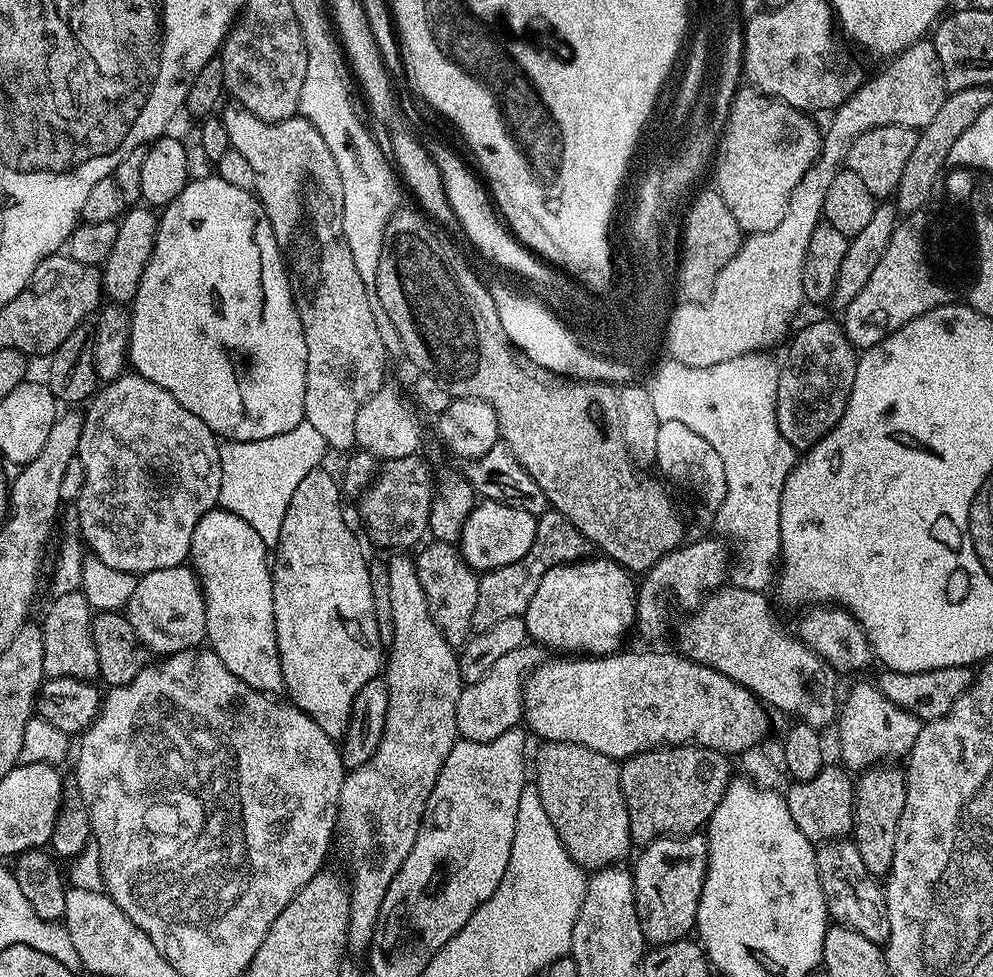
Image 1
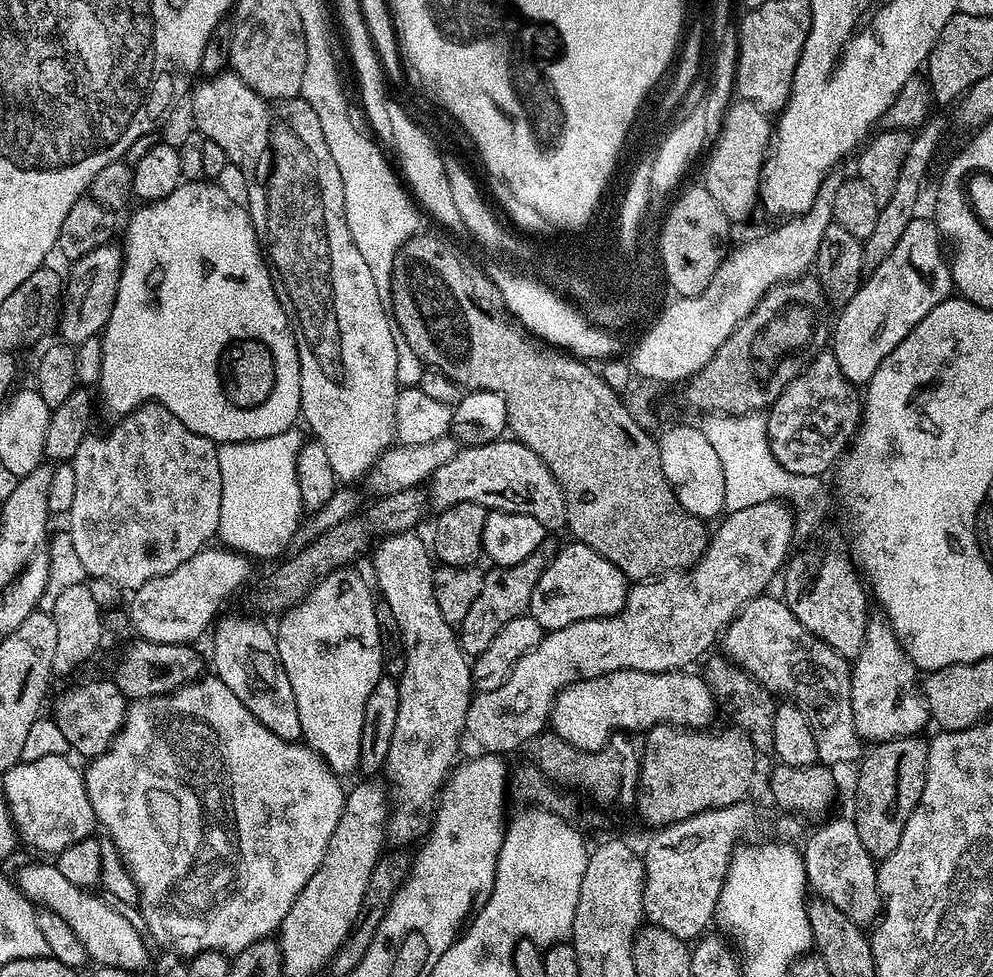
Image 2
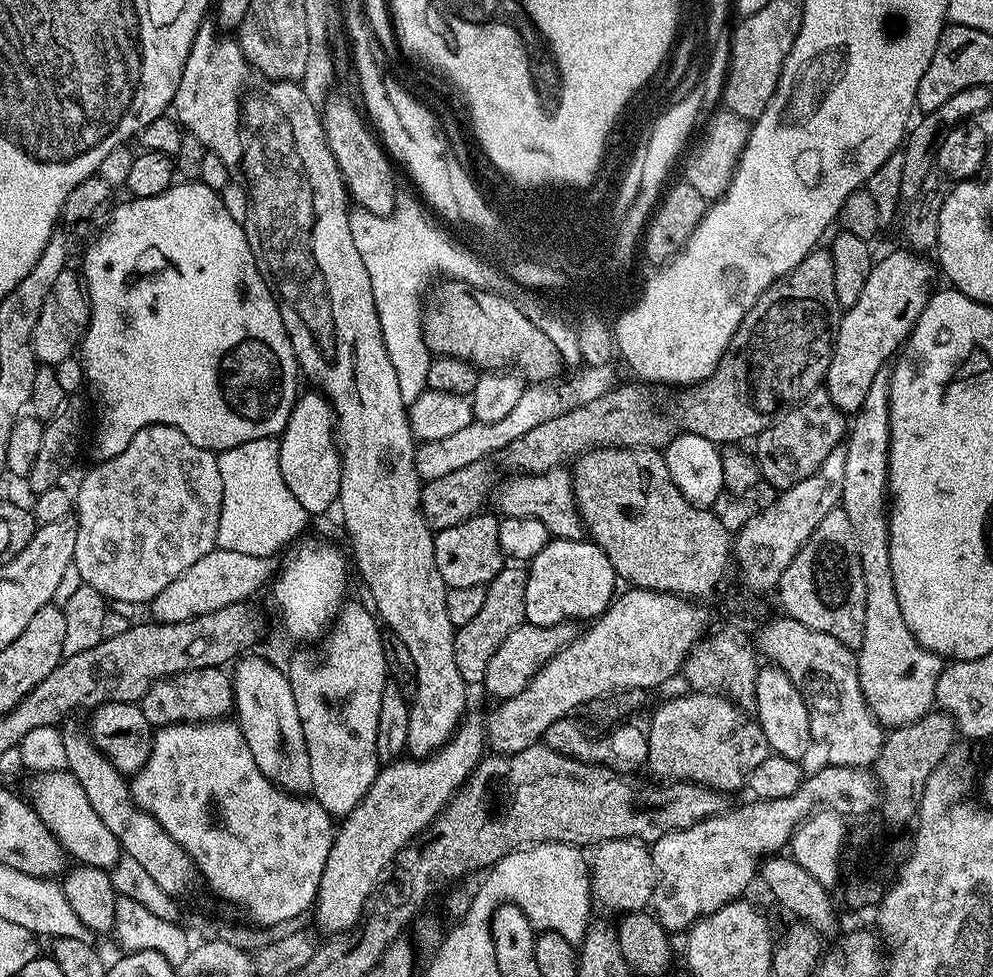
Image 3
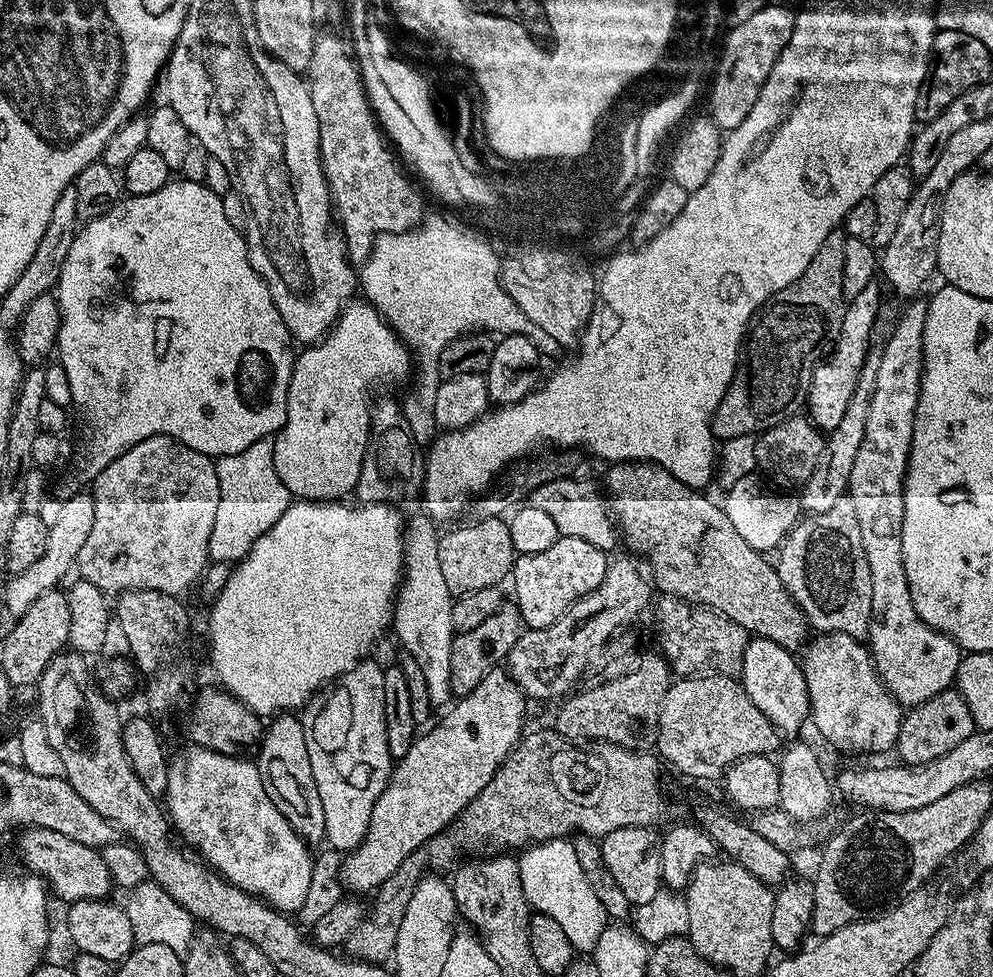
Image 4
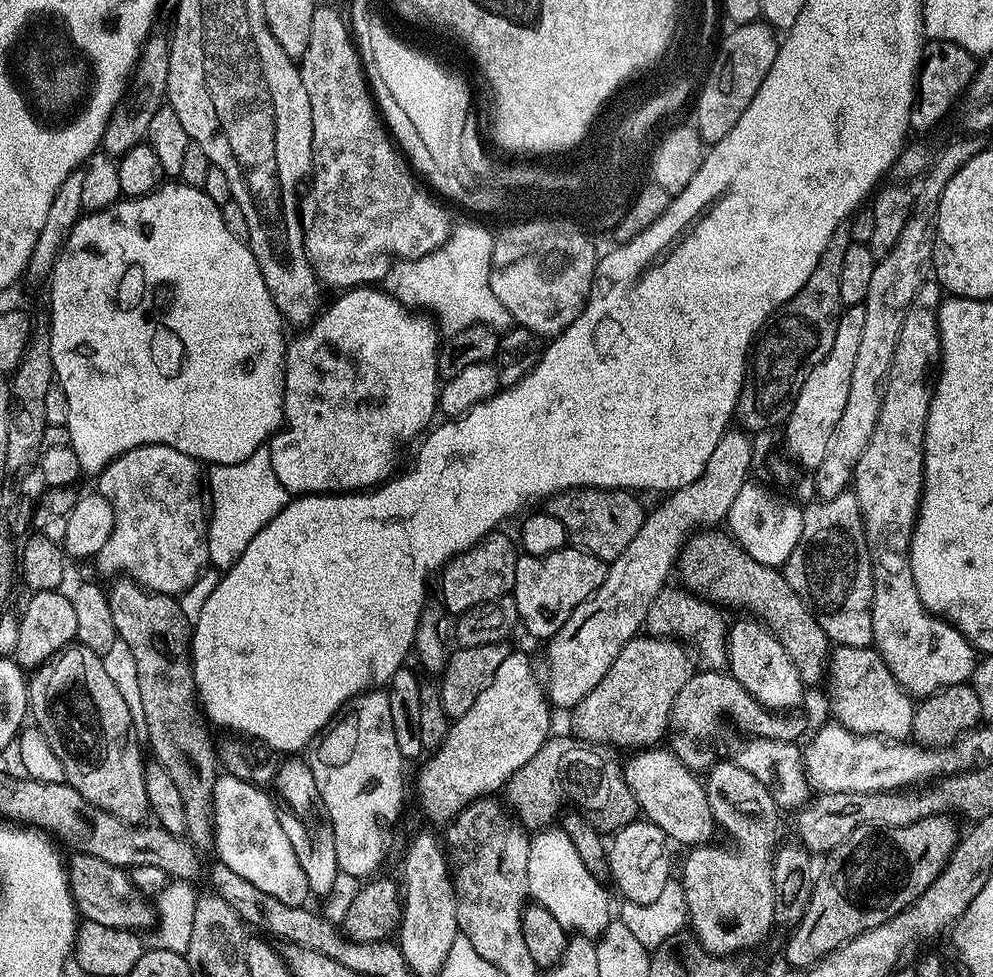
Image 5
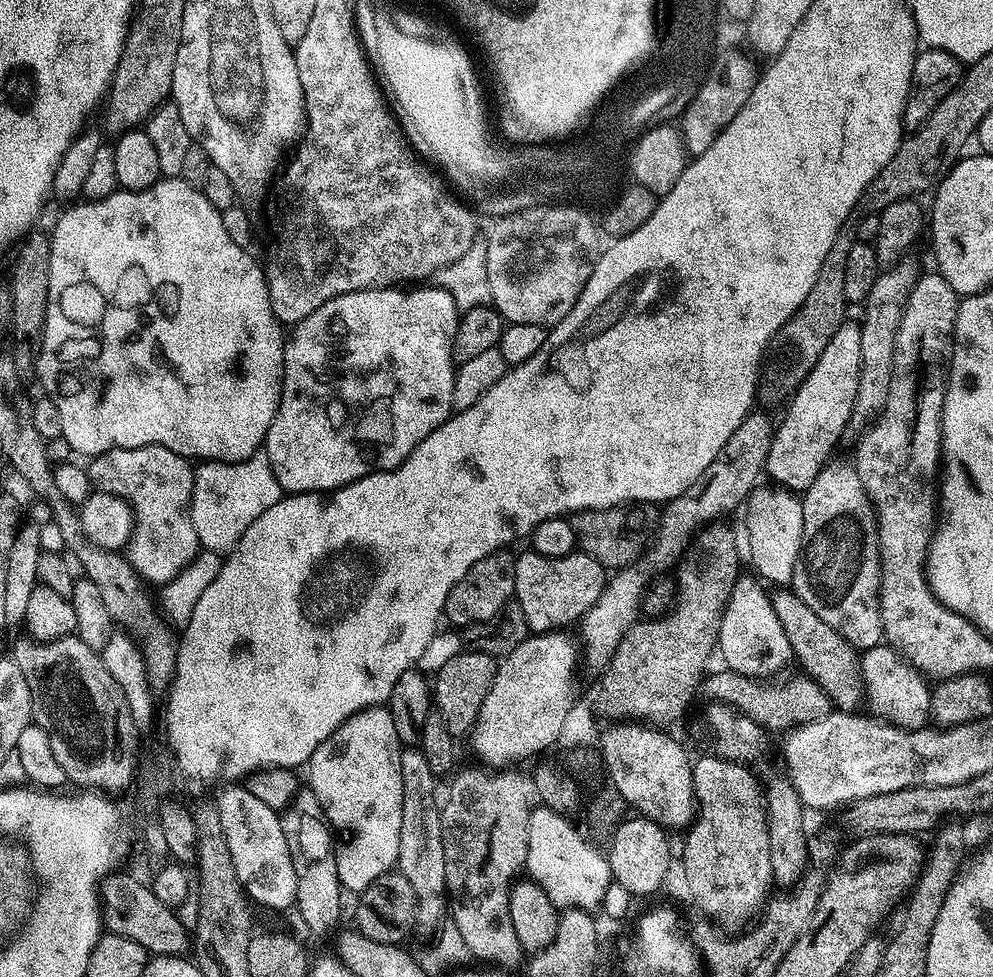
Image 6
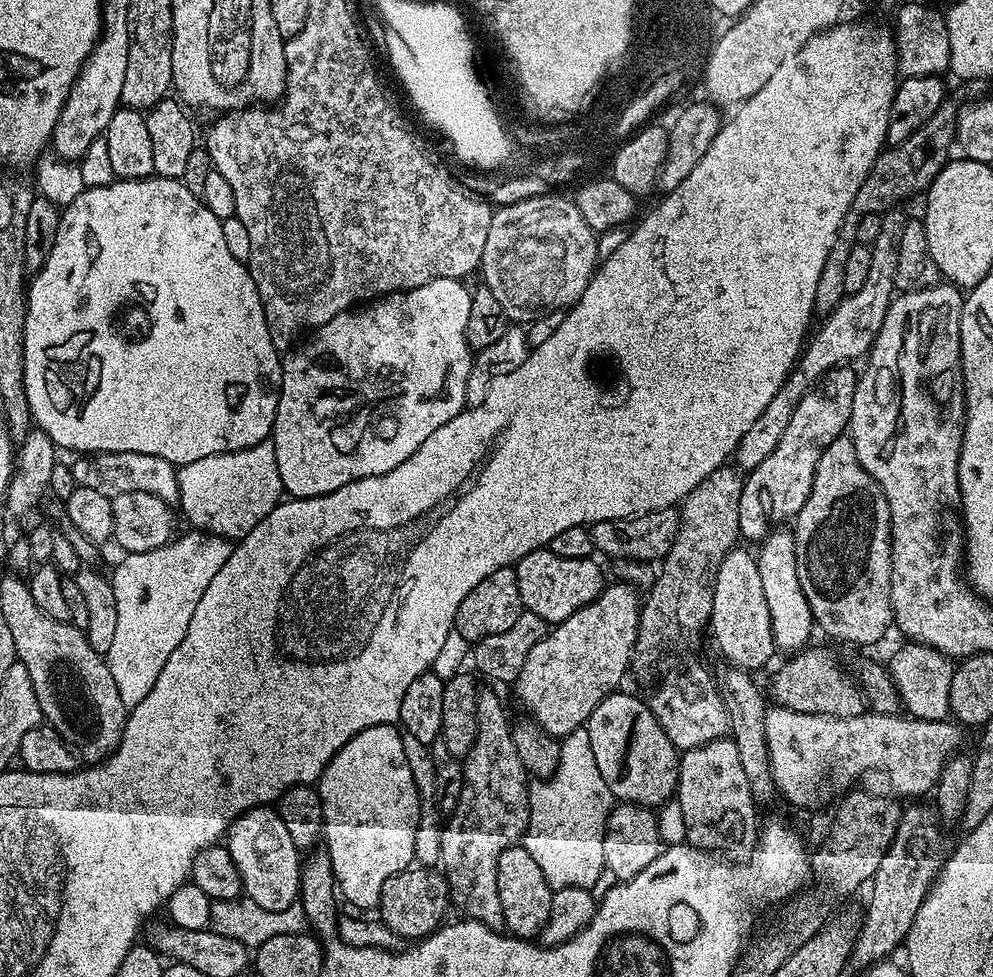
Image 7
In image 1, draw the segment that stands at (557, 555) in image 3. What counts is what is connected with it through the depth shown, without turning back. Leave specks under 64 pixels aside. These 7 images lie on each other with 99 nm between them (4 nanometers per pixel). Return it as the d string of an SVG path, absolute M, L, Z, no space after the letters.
M585 558L574 564L556 564L538 582L538 590L534 590L534 598L530 598L530 606L524 611L524 625L529 637L545 649L561 648L564 654L587 654L589 657L611 656L621 651L624 635L636 622L636 593L638 584L635 579L613 560Z

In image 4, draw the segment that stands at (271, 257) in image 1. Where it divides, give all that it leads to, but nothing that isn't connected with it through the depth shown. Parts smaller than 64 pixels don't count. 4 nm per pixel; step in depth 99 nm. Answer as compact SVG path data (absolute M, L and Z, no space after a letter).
M173 179L162 190L145 196L128 196L114 205L106 214L87 221L77 231L74 242L70 242L70 254L62 262L60 279L54 289L56 302L60 306L60 329L56 331L58 363L65 368L66 379L72 395L71 407L80 411L84 419L84 444L76 448L77 489L87 489L126 450L133 448L151 436L169 436L190 450L198 450L213 458L238 454L254 442L275 437L286 422L286 402L290 390L290 374L294 359L294 341L282 322L282 314L270 298L266 282L250 266L245 237L226 219L220 196L214 194L198 180Z

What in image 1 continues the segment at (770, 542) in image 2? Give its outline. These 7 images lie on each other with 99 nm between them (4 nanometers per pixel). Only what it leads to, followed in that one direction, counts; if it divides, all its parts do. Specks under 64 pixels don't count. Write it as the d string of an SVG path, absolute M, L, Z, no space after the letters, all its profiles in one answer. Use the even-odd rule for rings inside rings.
M715 539L696 540L693 544L685 543L683 546L675 548L670 554L663 556L654 567L643 573L636 593L635 631L640 631L648 640L656 640L667 630L668 592L672 596L701 595L700 597L703 597L705 594L715 592L729 579L729 545L723 539ZM525 642L518 650L510 650L506 658L498 658L492 669L478 682L461 687L456 711L456 731L463 739L486 742L517 727L524 715L524 681L546 659L546 652L535 642Z

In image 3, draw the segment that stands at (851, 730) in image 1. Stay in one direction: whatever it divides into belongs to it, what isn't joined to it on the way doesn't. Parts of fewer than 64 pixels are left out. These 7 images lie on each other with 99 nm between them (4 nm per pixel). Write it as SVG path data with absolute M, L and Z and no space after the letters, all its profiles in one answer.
M887 371L879 372L874 382L870 382L870 390L862 406L851 417L850 431L846 436L846 478L842 482L839 507L843 508L846 518L850 518L850 530L862 562L862 582L866 582L866 630L862 630L862 646L856 652L858 682L876 721L891 730L918 722L918 718L933 711L938 678L945 661L926 650L926 646L919 644L914 634L910 634L910 626L906 626L906 618L902 618L902 606L898 606L898 594L894 594L894 578L890 574L888 451L892 435L889 379Z

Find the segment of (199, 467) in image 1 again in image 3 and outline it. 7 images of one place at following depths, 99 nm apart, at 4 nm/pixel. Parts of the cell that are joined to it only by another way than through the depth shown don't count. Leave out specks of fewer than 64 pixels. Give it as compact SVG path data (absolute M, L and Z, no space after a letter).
M151 424L138 434L118 454L109 460L101 460L93 463L93 468L80 480L80 489L74 492L74 515L76 518L76 545L74 546L74 572L80 575L83 583L94 586L109 601L121 600L124 604L147 605L159 594L160 591L170 586L184 572L190 570L200 558L210 554L216 547L216 535L218 534L218 522L222 514L222 474L218 470L216 461L217 453L207 452L202 446L194 446L182 430L178 430L169 424Z

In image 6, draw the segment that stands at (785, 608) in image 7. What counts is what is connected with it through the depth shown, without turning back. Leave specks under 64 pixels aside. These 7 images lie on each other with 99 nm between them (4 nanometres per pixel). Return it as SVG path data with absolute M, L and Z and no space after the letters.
M763 488L753 491L752 495L748 497L746 501L746 509L748 508L748 548L746 544L746 556L752 559L752 564L756 569L754 569L755 575L759 577L761 581L769 582L768 580L773 580L774 583L780 584L776 586L788 586L792 583L792 575L794 574L794 566L796 565L796 559L798 558L798 550L802 546L802 510L804 509L804 501L801 499L797 493L783 490L780 488L769 488L770 490L762 490Z

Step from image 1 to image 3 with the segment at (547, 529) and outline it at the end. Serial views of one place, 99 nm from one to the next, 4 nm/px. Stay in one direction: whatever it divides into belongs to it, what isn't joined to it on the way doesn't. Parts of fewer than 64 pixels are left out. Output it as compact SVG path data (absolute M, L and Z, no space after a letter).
M504 567L486 586L486 602L482 602L482 610L478 610L478 614L472 621L466 622L466 626L456 629L454 663L458 665L458 674L462 674L465 684L483 685L486 666L490 658L494 658L494 650L506 642L506 634L510 634L510 630L525 623L527 577L523 567Z

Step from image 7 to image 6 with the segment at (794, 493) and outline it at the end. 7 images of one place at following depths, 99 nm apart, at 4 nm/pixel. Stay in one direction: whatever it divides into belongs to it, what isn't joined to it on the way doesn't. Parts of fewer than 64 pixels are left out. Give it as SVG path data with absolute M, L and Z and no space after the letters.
M845 322L840 325L834 338L826 342L826 350L822 350L818 362L814 362L814 370L806 374L806 378L792 393L784 417L775 425L766 469L767 479L772 479L773 485L800 494L810 486L810 482L814 482L814 478L818 478L820 471L835 453L832 451L840 435L847 430L848 423L854 420L861 374L860 324Z

